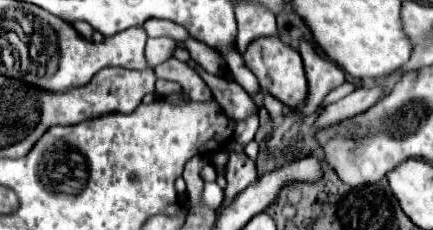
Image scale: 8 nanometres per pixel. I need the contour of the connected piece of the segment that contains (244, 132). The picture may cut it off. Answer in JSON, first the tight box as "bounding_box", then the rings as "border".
{"bounding_box":[233,106,259,146],"border":[[[255,106],[255,112],[253,112],[249,118],[237,122],[235,132],[233,132],[233,140],[235,140],[237,144],[245,146],[245,144],[249,144],[249,142],[253,140],[255,132],[257,132],[257,128],[259,128],[259,114],[257,114],[257,112],[259,112],[259,106]]]}

